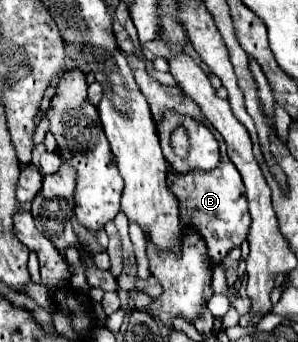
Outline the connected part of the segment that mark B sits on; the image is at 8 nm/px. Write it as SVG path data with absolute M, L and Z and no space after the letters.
M211 127L213 135L217 137L219 145L221 145L221 161L215 169L211 171L189 171L189 173L175 173L169 171L169 187L171 191L177 195L179 199L179 215L181 221L185 225L193 225L201 237L207 241L207 249L209 249L209 257L211 263L219 263L235 245L241 245L243 239L247 237L249 231L249 211L247 211L247 201L245 201L245 187L241 181L239 171L235 169L235 165L231 163L231 159L227 157L225 151L225 143L223 137Z

